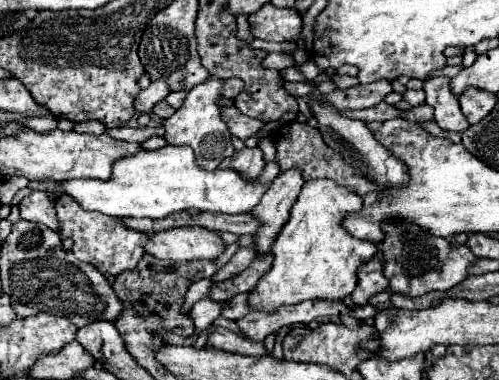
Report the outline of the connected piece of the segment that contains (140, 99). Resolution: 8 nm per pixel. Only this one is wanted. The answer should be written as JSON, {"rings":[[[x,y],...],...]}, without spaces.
{"rings":[[[152,82],[148,88],[144,88],[144,90],[136,96],[136,100],[134,100],[134,110],[140,112],[140,114],[150,112],[156,102],[160,102],[162,98],[168,96],[168,92],[170,92],[170,90],[168,90],[166,82]]]}

